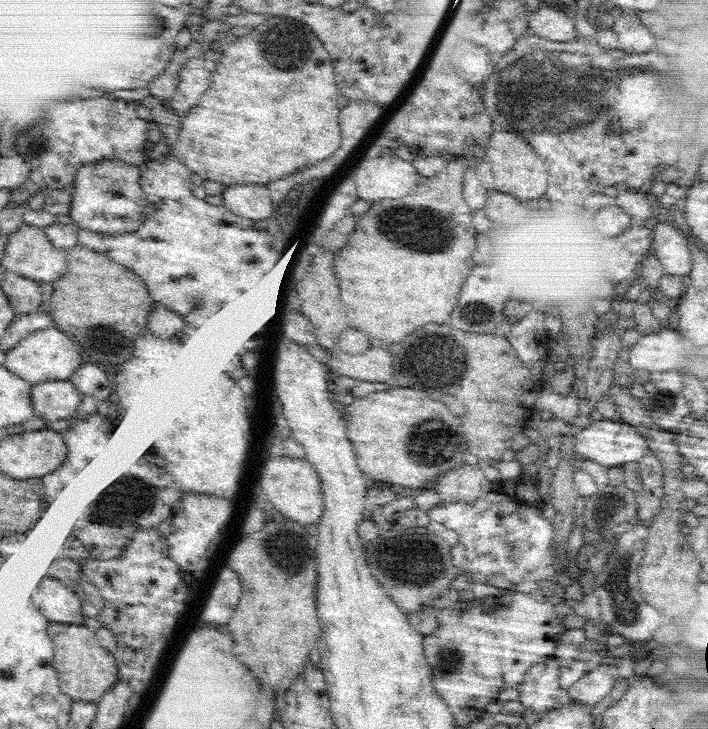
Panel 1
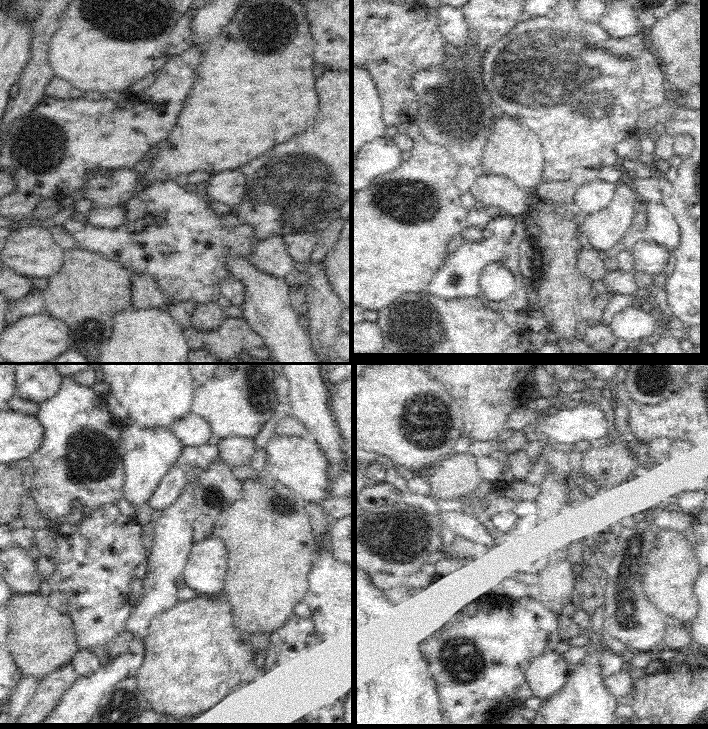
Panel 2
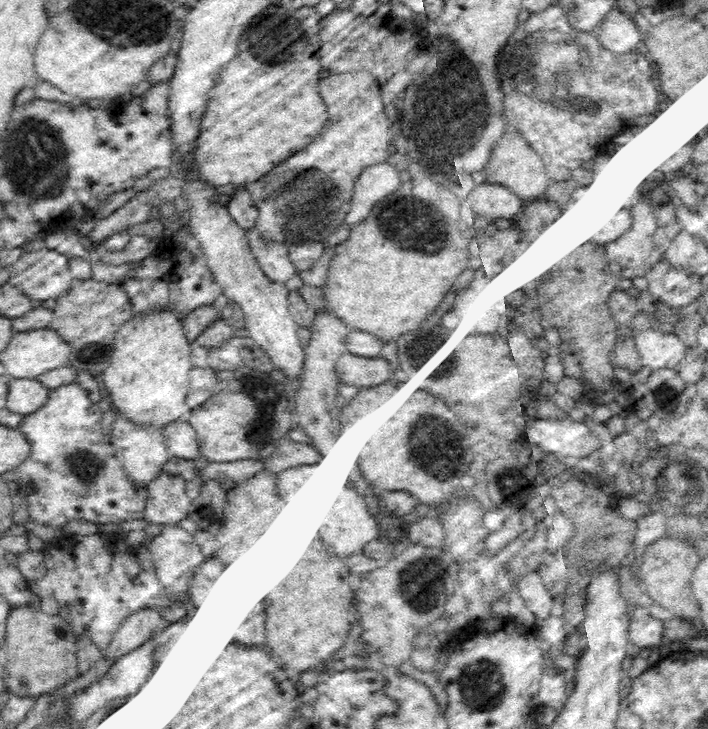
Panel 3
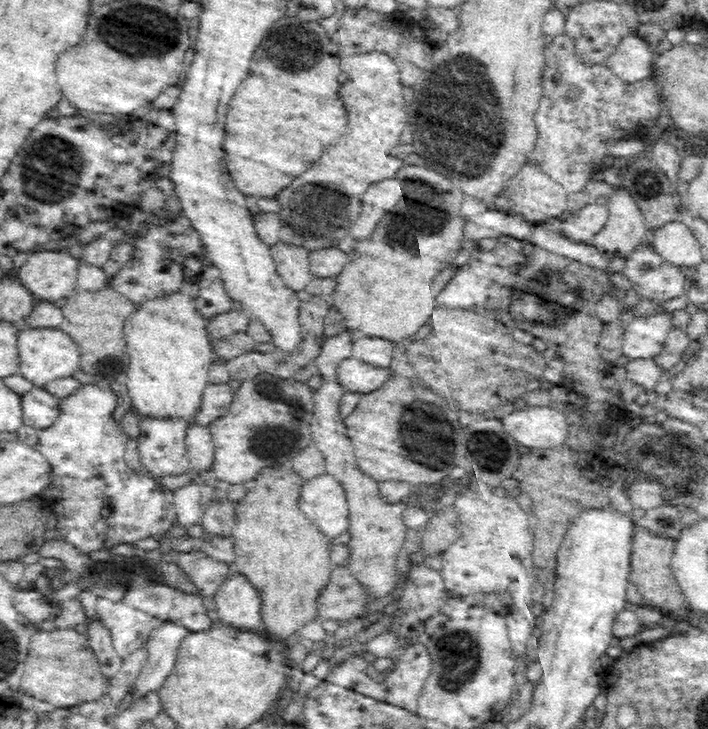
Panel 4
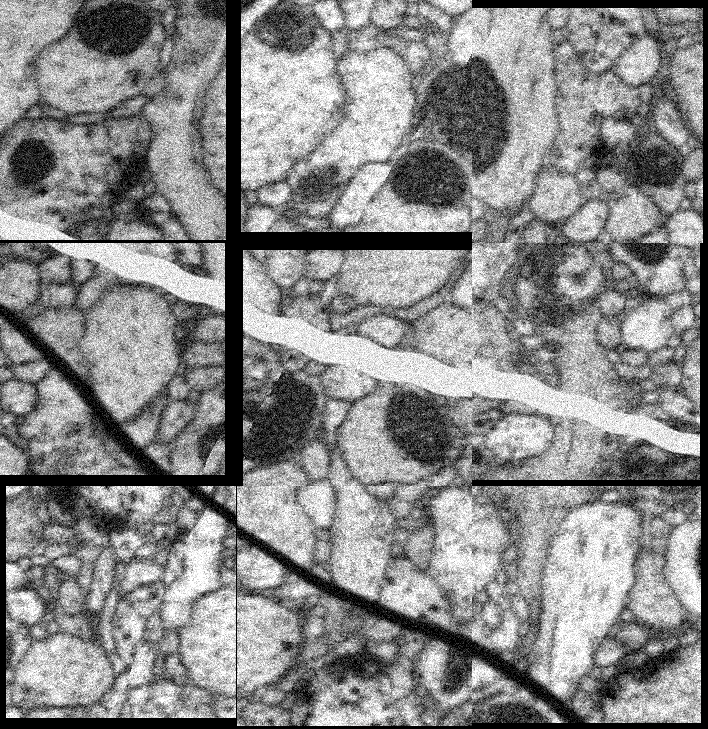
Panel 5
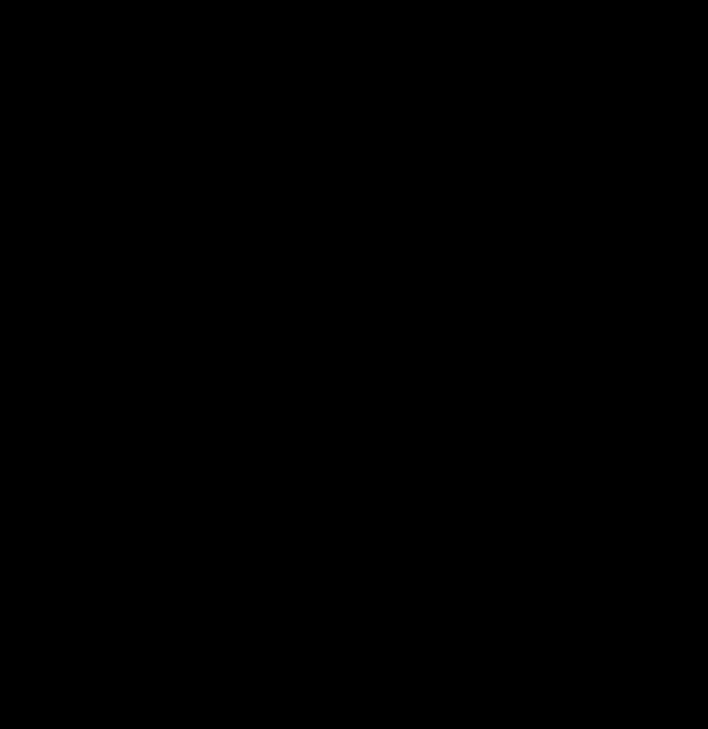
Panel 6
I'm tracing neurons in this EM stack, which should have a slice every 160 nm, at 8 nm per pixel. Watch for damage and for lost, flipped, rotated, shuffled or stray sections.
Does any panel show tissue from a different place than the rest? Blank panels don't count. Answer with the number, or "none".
none

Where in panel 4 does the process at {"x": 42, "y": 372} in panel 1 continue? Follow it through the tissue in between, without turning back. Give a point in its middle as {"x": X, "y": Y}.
{"x": 45, "y": 353}

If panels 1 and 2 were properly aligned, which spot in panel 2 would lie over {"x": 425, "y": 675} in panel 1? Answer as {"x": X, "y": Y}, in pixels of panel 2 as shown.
{"x": 436, "y": 681}

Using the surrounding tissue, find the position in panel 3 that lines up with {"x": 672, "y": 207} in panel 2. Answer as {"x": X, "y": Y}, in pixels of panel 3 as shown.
{"x": 698, "y": 230}

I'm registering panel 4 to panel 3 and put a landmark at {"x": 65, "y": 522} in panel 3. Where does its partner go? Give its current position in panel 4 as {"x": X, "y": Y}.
{"x": 90, "y": 543}

